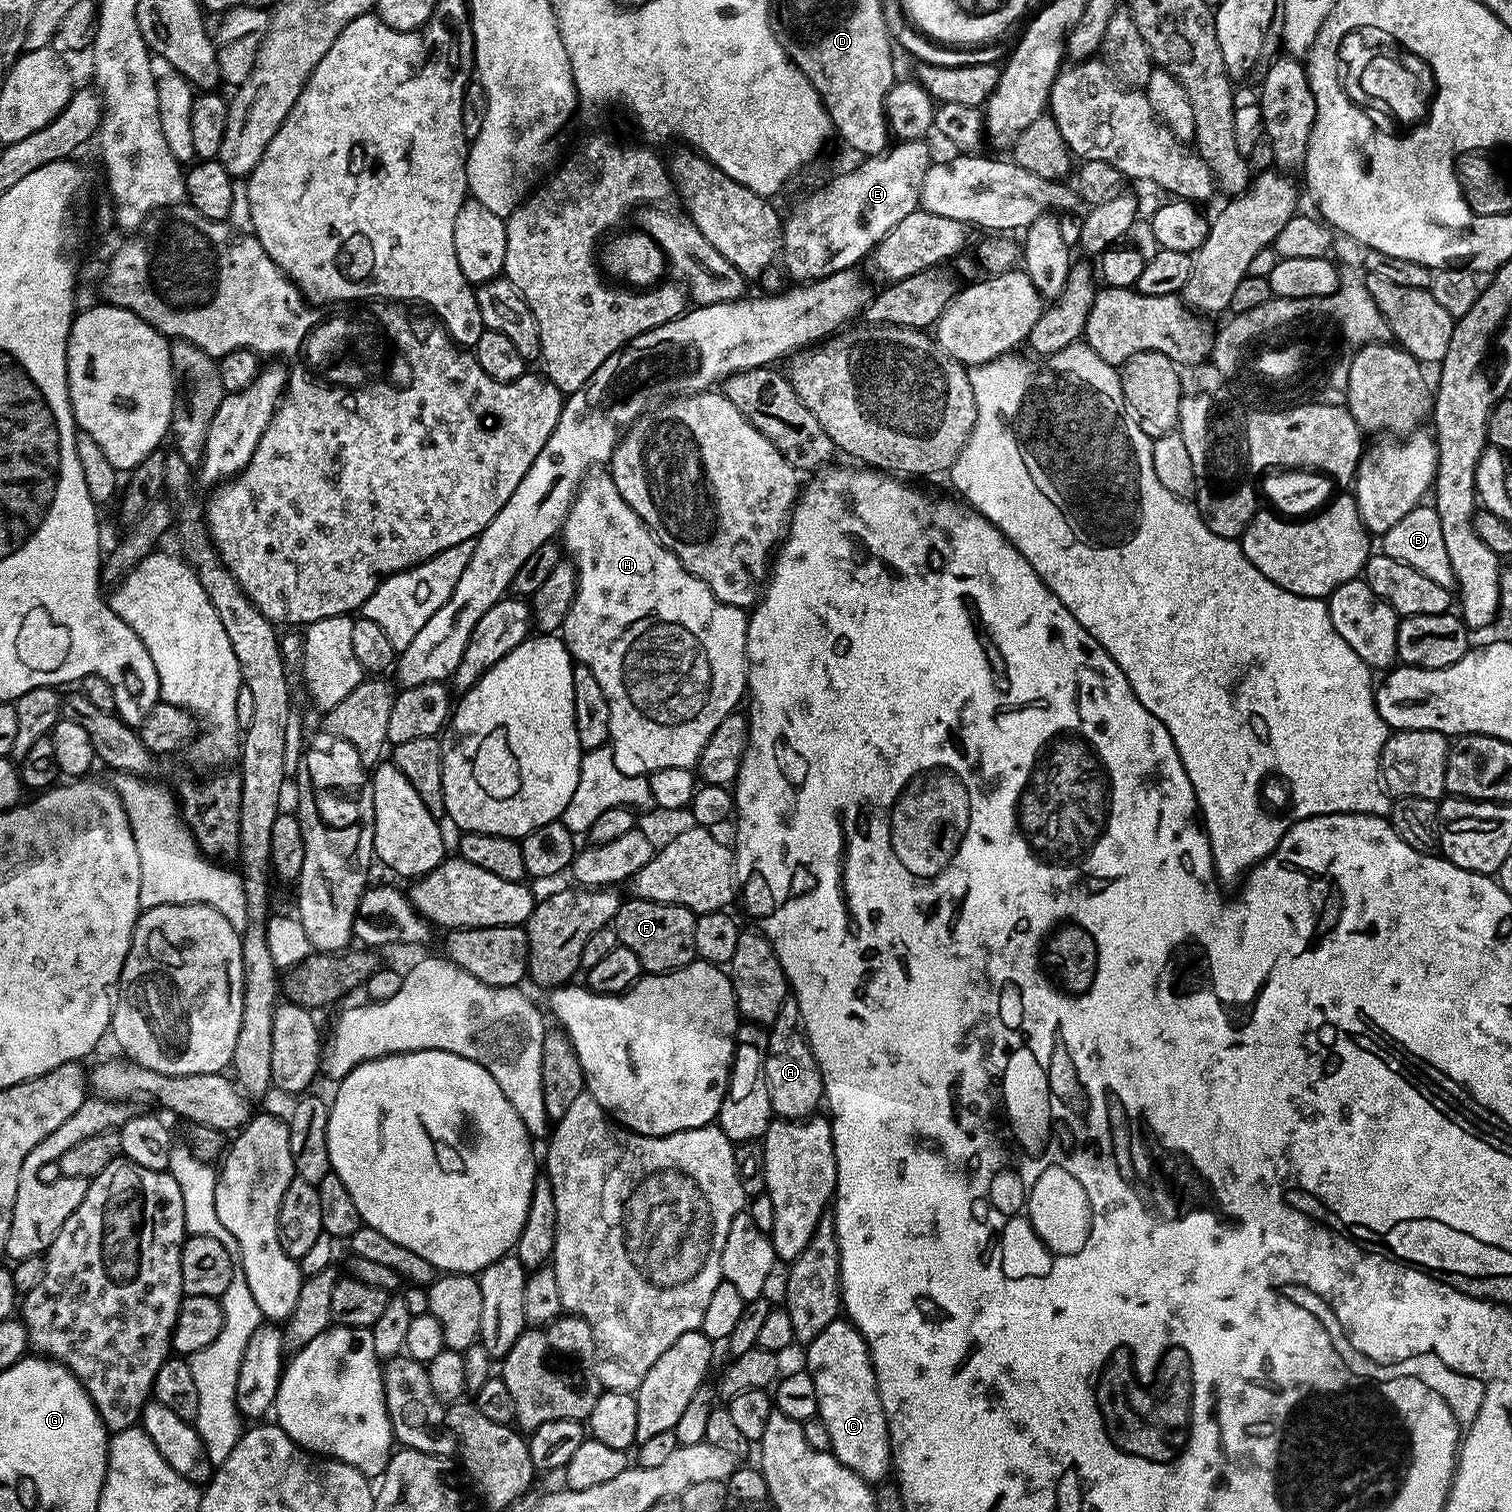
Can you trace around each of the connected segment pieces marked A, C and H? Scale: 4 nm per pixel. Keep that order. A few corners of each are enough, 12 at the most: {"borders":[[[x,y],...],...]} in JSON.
{"borders":[[[796,1000],[767,1033],[764,1073],[772,1111],[803,1120],[824,1083]],[[838,1318],[806,1346],[830,1451],[893,1471],[868,1343]],[[611,471],[564,519],[562,639],[622,774],[695,769],[745,699],[745,609]]]}

